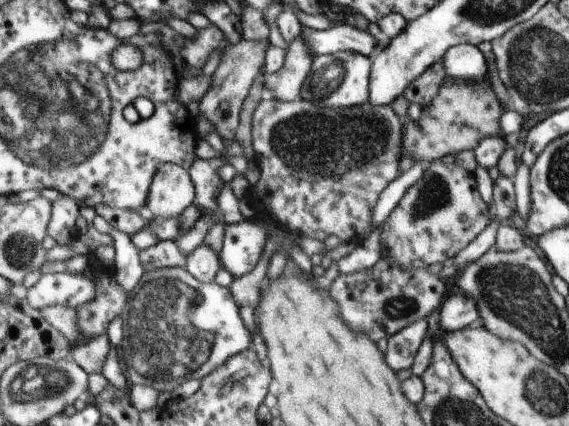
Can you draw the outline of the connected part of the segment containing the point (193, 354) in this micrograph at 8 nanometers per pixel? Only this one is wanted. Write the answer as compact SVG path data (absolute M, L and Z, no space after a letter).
M182 267L146 271L129 293L133 294L132 298L121 316L122 338L114 347L118 366L128 384L149 385L156 392L171 392L189 378L201 379L224 364L228 357L250 348L250 334L242 326L231 292L214 282L198 282Z

